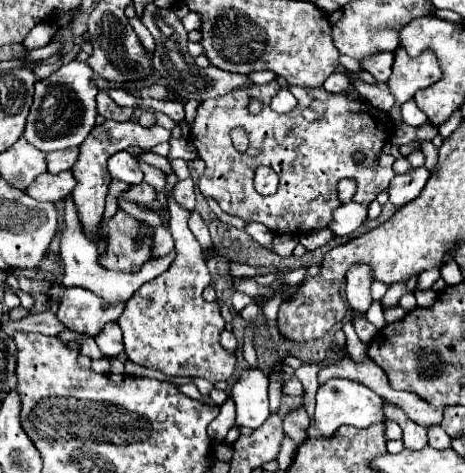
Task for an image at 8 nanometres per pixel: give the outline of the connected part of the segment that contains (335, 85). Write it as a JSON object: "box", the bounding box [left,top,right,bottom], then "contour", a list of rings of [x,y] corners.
{"box":[324,72,354,92],"contour":[[[334,72],[330,74],[326,80],[324,80],[324,90],[328,92],[354,92],[352,86],[350,86],[350,80],[346,74],[340,74],[340,72]]]}

